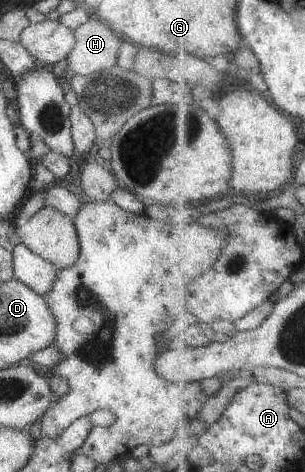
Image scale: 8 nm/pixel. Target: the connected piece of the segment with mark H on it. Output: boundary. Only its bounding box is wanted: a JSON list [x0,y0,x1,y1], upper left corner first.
[61,18,120,75]

